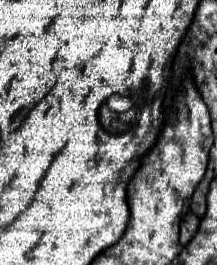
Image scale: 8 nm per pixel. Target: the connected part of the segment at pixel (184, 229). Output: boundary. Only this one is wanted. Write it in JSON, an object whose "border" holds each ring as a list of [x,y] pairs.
{"border":[[[189,212],[181,222],[181,236],[179,236],[181,246],[185,246],[193,238],[193,234],[197,232],[197,226],[199,226],[199,218],[193,212]]]}

